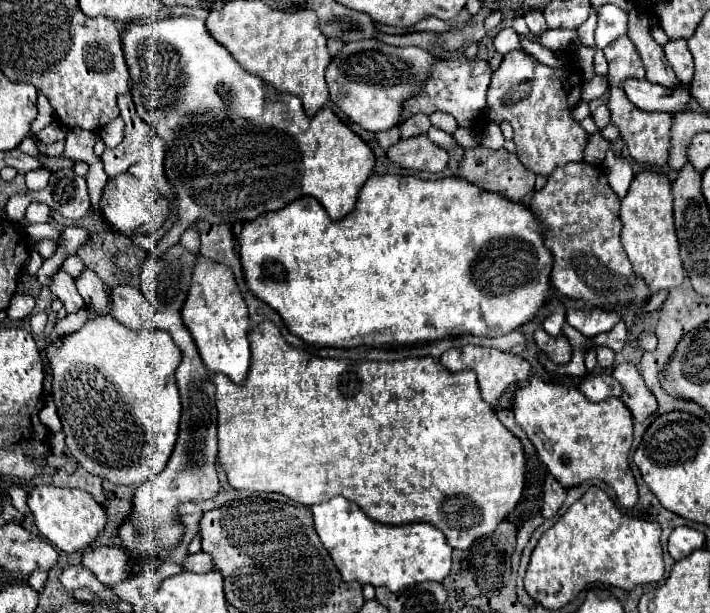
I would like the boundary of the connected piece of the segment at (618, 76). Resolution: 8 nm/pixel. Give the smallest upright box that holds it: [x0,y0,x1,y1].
[604,37,646,81]

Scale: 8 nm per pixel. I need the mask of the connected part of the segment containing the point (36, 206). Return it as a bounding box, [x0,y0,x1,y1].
[18,201,50,233]

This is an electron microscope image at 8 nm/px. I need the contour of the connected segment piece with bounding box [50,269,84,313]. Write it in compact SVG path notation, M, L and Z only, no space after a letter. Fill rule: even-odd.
M64 269L54 271L54 275L50 277L50 291L64 303L66 313L74 313L84 305L84 299L80 297L72 277Z

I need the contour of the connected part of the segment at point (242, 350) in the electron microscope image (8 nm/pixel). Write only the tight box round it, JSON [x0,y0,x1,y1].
[180,227,250,383]

